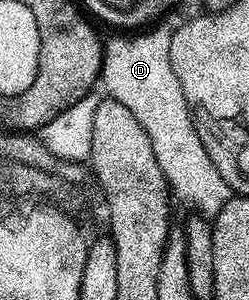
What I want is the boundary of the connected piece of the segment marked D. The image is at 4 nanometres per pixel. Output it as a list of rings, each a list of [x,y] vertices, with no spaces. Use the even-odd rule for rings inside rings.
[[[159,27],[106,39],[99,80],[109,91],[106,92],[108,99],[123,102],[123,106],[139,118],[139,126],[147,130],[151,150],[155,150],[159,170],[163,170],[172,195],[190,204],[194,213],[213,218],[229,201],[231,189],[223,174],[219,174],[215,162],[211,162],[193,124],[187,98],[183,98],[183,86],[179,86],[179,78],[175,78],[175,70],[171,70],[173,28]]]

